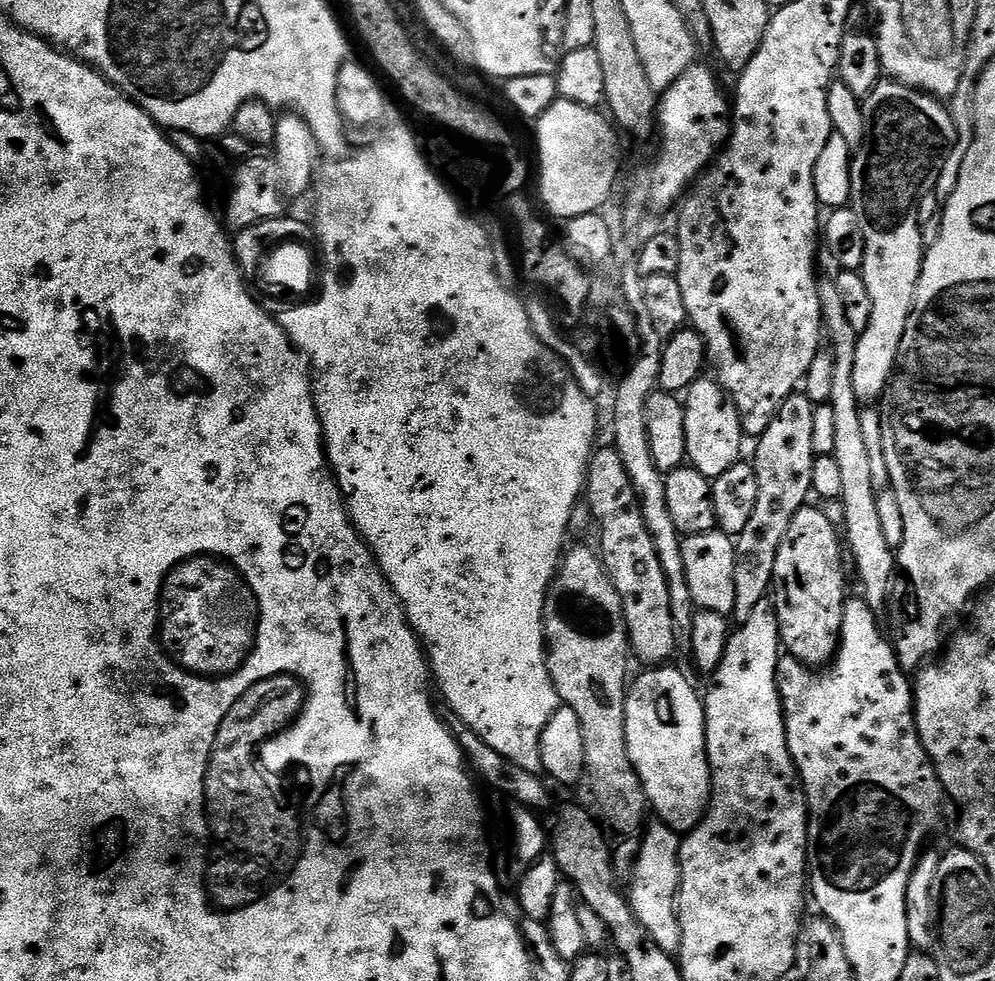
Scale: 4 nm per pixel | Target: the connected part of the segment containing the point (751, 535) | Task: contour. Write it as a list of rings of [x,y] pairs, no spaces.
[[[793,394],[786,398],[778,410],[774,422],[755,441],[756,460],[754,467],[758,478],[758,506],[742,534],[736,541],[736,569],[734,570],[734,598],[736,605],[732,611],[737,625],[750,618],[750,610],[758,606],[770,592],[774,562],[778,562],[778,546],[790,530],[790,522],[800,508],[809,503],[812,492],[812,475],[816,456],[812,451],[814,441],[814,405],[807,396]]]

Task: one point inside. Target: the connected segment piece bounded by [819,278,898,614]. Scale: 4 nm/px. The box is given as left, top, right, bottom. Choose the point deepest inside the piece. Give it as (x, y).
(875, 558)

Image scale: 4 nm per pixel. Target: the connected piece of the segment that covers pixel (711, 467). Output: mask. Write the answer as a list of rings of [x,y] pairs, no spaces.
[[[701,378],[693,382],[686,390],[682,403],[686,414],[687,463],[708,481],[717,480],[726,474],[726,470],[730,470],[730,466],[741,463],[740,451],[744,448],[746,437],[740,412],[729,400],[728,393],[712,378]]]

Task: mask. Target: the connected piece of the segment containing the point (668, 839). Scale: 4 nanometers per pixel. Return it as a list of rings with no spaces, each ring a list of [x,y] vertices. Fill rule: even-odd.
[[[653,822],[640,844],[640,853],[636,856],[636,877],[632,880],[632,892],[630,891],[630,903],[638,922],[646,926],[650,938],[662,946],[662,950],[676,954],[680,951],[680,919],[676,916],[676,897],[680,885],[680,867],[678,857],[678,836],[666,825]]]

